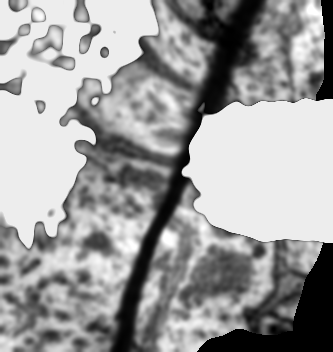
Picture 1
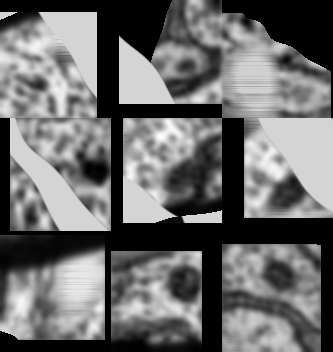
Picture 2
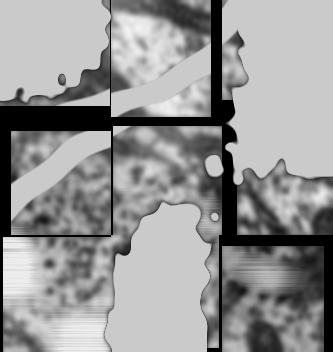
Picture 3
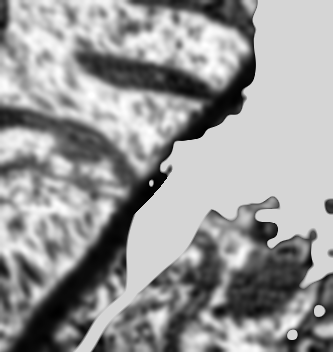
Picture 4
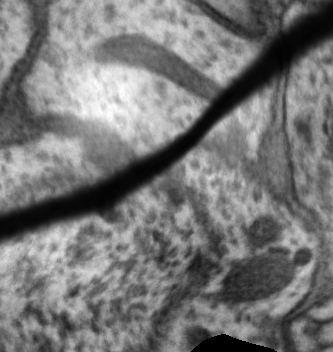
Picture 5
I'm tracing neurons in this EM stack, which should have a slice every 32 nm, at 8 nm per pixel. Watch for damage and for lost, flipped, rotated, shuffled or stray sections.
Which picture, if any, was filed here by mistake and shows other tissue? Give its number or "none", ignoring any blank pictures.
none

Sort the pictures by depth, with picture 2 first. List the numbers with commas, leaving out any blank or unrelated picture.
2, 1, 4, 5, 3

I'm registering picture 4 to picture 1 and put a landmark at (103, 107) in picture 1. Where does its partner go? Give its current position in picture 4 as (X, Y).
(143, 146)

